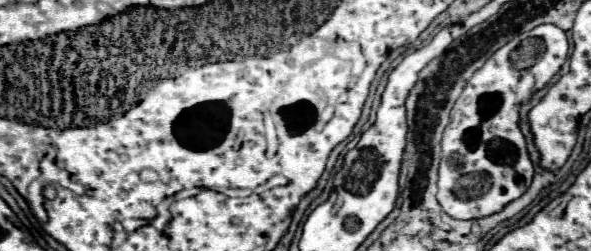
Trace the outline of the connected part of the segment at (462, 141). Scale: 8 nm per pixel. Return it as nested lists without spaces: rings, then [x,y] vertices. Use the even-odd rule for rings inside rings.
[[[543,24],[531,32],[517,34],[467,82],[451,110],[451,122],[441,142],[443,160],[439,166],[437,202],[451,218],[485,218],[501,212],[509,202],[525,194],[533,182],[535,168],[519,128],[519,110],[561,70],[567,52],[565,32],[553,24]]]

